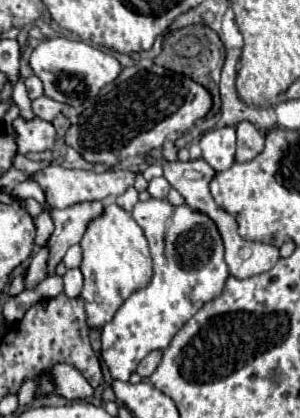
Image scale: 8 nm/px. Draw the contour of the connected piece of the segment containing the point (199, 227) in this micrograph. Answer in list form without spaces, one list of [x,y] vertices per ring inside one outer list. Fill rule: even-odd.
[[[149,199],[139,201],[131,215],[149,241],[153,275],[151,283],[141,291],[135,291],[119,307],[113,321],[109,321],[101,331],[101,357],[113,379],[119,381],[129,381],[129,375],[149,351],[165,349],[187,319],[191,319],[205,303],[221,295],[229,277],[221,235],[213,219],[205,213],[197,213],[187,205],[173,207],[167,199]],[[169,219],[171,223],[167,227]]]

